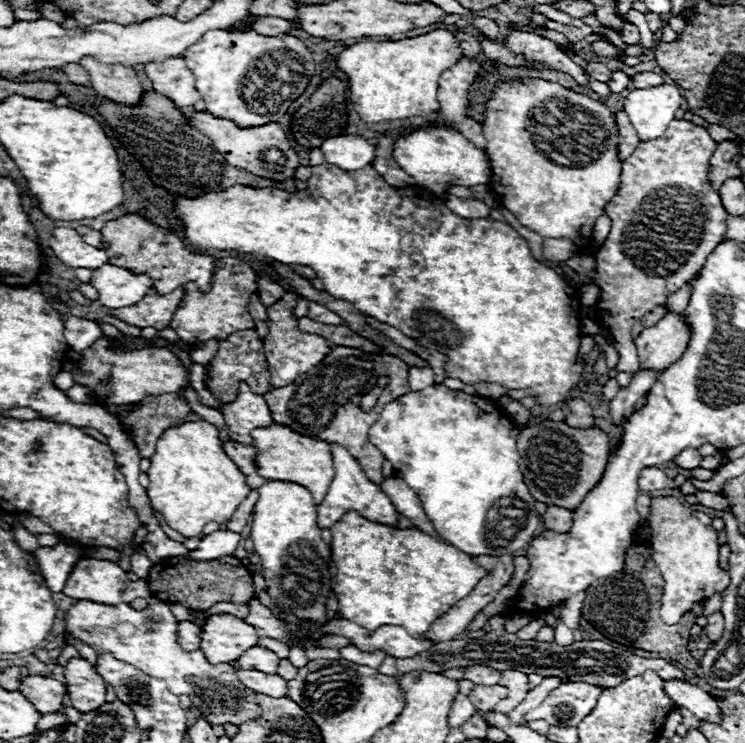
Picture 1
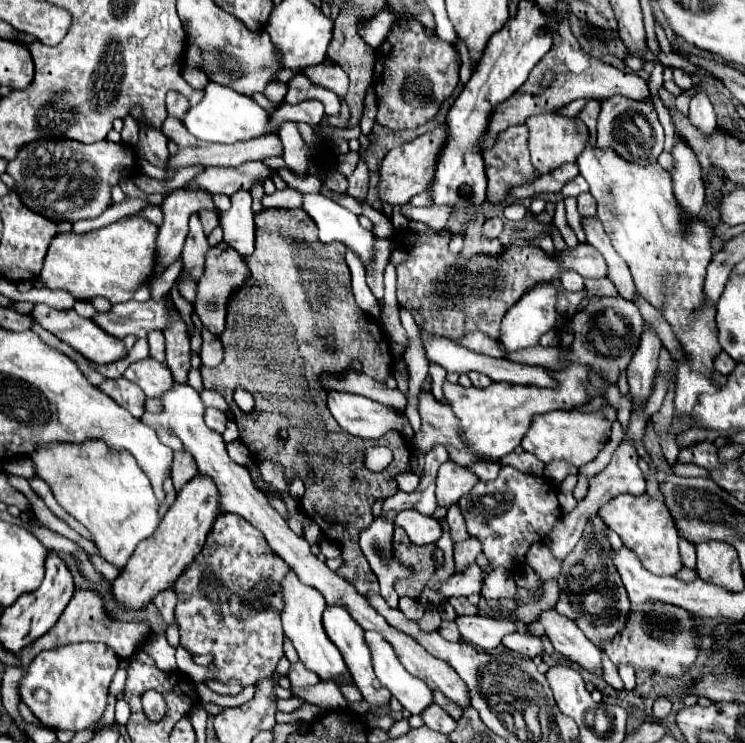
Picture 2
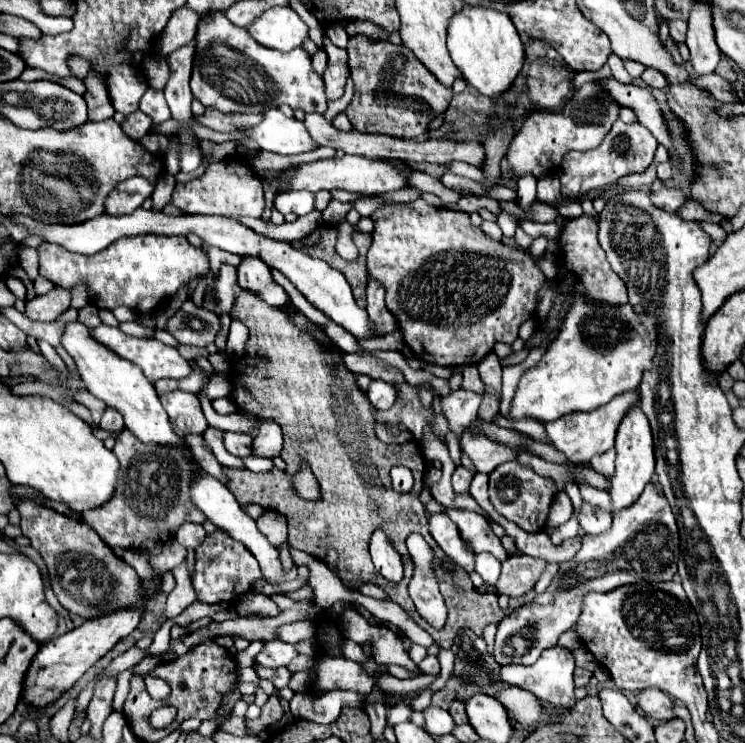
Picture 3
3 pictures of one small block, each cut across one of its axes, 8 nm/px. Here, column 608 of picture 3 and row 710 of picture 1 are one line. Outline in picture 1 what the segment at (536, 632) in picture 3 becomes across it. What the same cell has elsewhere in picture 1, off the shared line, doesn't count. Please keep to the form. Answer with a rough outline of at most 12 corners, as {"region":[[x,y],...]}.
{"region":[[562,684],[526,714],[526,722],[578,726],[602,688]]}

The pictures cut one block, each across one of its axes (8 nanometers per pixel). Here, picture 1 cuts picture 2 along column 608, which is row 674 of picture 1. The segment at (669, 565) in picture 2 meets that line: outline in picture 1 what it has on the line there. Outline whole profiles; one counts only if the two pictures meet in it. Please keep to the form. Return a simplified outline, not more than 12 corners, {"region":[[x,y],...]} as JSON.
{"region":[[502,672],[508,698],[494,710],[510,712],[528,694],[528,674]]}

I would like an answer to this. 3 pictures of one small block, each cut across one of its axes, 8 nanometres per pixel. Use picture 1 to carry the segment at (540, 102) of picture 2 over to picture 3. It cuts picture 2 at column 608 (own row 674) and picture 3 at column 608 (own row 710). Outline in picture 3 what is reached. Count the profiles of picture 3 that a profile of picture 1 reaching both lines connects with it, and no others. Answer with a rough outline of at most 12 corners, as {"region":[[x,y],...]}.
{"region":[[600,80],[620,106],[634,110],[662,146],[674,152],[664,116],[648,90]]}

